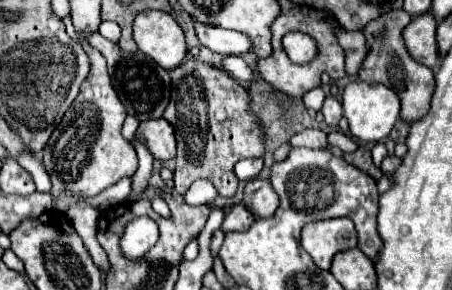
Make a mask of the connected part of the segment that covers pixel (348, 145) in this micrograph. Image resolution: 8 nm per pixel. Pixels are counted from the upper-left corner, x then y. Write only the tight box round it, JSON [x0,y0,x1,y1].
[328,131,358,153]

